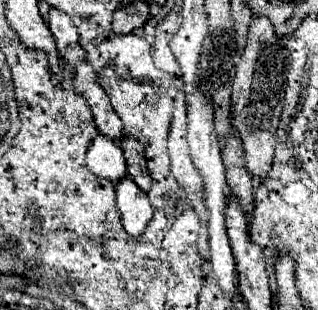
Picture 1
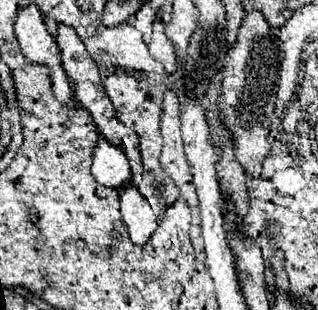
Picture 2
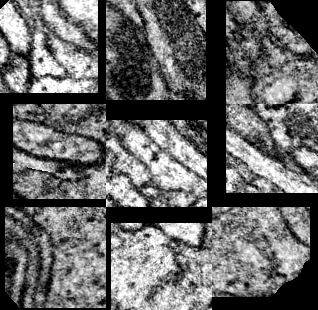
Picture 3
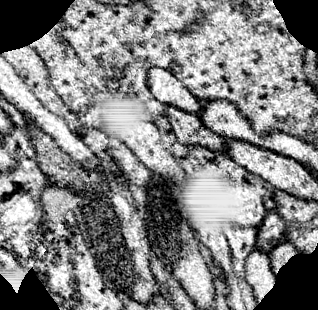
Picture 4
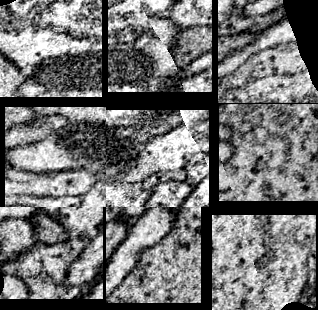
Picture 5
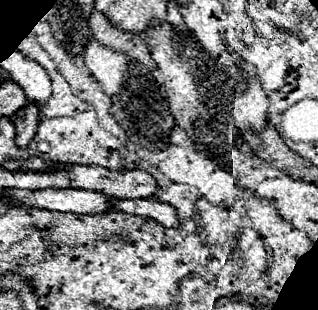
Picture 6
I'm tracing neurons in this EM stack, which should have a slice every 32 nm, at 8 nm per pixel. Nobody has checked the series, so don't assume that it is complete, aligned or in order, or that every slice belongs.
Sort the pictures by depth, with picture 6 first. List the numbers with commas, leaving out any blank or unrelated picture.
6, 5, 4, 3, 2, 1

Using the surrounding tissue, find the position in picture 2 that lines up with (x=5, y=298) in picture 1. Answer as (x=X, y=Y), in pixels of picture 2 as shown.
(x=11, y=309)

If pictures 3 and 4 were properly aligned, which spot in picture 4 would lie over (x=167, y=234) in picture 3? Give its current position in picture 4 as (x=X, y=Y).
(x=181, y=82)

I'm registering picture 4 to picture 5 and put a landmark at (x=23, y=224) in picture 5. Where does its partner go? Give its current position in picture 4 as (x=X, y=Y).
(x=275, y=253)

